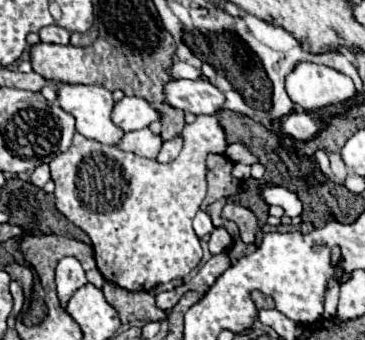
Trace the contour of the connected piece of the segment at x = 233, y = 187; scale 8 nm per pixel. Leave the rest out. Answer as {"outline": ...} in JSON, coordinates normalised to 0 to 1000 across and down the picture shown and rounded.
{"outline":[[[597,453],[592,459],[592,476],[575,482],[581,494],[570,500],[570,571],[553,594],[553,618],[564,618],[570,600],[592,594],[592,582],[608,582],[608,576],[636,576],[652,565],[652,547],[658,547],[658,529],[636,518],[636,488],[641,476],[614,459],[614,453]]]}

